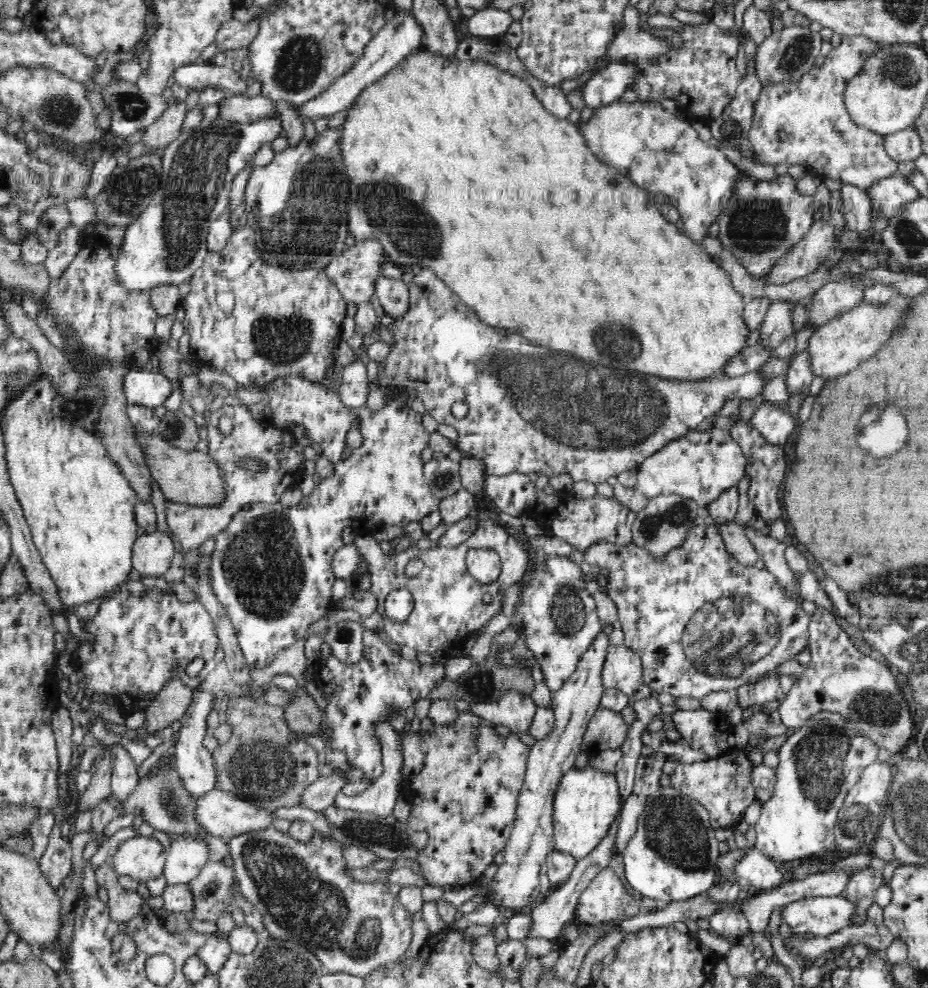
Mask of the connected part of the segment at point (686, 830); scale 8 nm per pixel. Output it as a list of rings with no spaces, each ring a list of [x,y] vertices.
[[[661,787],[648,796],[638,820],[636,834],[622,855],[628,884],[660,905],[701,895],[718,881],[718,841],[709,825],[708,811],[689,796],[670,787]]]

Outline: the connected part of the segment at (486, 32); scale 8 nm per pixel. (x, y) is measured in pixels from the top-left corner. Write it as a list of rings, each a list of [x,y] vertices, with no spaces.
[[[484,6],[484,9],[468,12],[468,30],[473,36],[498,37],[504,35],[513,18],[509,12],[492,9]]]

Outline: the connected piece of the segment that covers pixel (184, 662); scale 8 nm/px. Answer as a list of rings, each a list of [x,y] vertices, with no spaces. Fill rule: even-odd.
[[[123,587],[122,591],[116,596],[111,599],[104,600],[99,604],[98,612],[96,616],[94,616],[92,622],[90,622],[90,625],[88,627],[84,627],[84,625],[82,625],[82,629],[91,636],[90,639],[82,641],[77,648],[78,662],[76,663],[76,668],[84,674],[86,681],[86,690],[84,692],[85,696],[88,696],[88,698],[90,698],[92,694],[110,694],[115,696],[118,700],[119,706],[124,704],[124,708],[127,708],[128,714],[135,712],[137,708],[140,711],[146,710],[148,702],[150,702],[150,698],[154,698],[156,694],[162,690],[164,683],[168,682],[168,680],[172,678],[171,670],[174,665],[178,667],[178,676],[183,684],[193,689],[201,685],[208,674],[215,668],[214,658],[216,648],[219,646],[219,639],[216,633],[216,628],[212,623],[212,619],[210,619],[210,615],[208,615],[208,611],[196,600],[188,603],[180,602],[180,600],[177,599],[176,594],[172,591],[164,592],[161,589],[152,587],[151,589],[146,589],[142,596],[136,596],[135,594],[133,595],[130,593],[126,587]],[[198,658],[204,662],[204,668],[198,672],[197,676],[188,676],[188,672],[186,672],[186,670],[188,670],[188,666],[190,666],[194,660],[198,660]]]

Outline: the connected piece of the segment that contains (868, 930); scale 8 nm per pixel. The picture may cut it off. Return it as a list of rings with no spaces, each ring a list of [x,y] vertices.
[[[874,903],[870,906],[868,920],[858,928],[852,927],[852,936],[857,943],[864,943],[870,950],[880,954],[890,948],[890,944],[896,939],[884,924],[882,910],[883,908]]]

